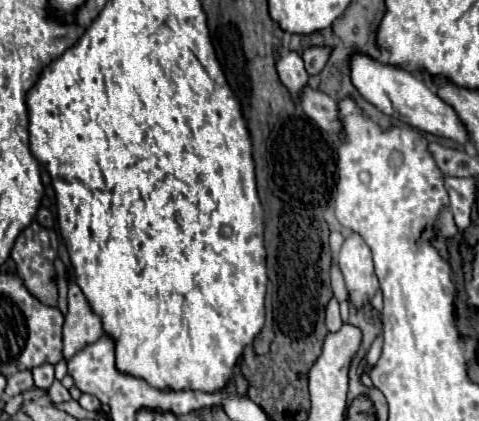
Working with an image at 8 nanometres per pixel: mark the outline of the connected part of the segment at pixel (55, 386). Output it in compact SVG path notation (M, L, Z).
M55 380L55 382L51 384L51 388L47 388L47 396L49 396L49 400L51 400L53 404L61 404L61 402L71 400L69 390L67 390L59 380Z

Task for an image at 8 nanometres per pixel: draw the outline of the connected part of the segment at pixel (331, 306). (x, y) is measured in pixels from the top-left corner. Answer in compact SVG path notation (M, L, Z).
M331 298L327 304L327 330L337 332L341 328L341 324L343 324L343 320L339 316L339 302L335 298Z

